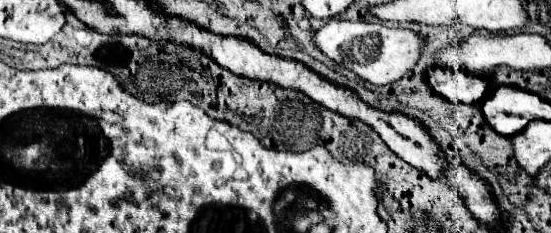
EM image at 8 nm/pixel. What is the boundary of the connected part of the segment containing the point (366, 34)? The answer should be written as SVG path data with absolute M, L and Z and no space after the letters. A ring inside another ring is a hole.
M331 20L319 32L313 34L313 40L319 50L323 50L331 60L341 64L343 68L353 70L359 78L383 86L389 82L397 82L407 76L421 58L421 50L427 42L415 30L405 28L387 28L383 24L367 24L367 22L349 22L349 20Z

